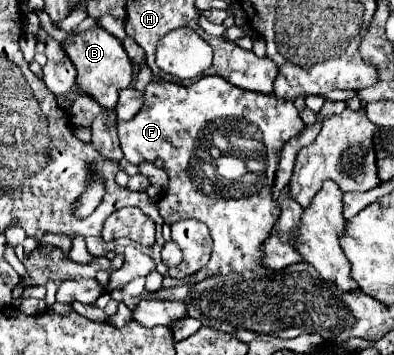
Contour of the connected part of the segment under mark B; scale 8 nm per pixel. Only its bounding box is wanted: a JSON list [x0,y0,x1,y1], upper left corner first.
[61,28,133,108]

